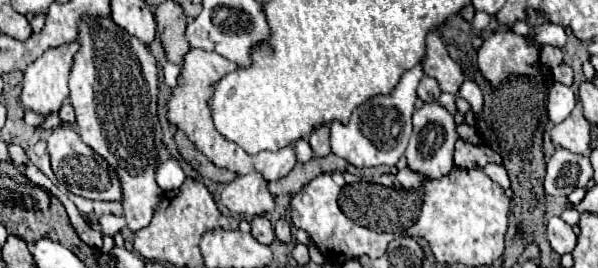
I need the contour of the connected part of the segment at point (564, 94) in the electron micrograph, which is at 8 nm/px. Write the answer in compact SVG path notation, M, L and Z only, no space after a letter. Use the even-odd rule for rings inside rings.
M553 84L551 90L549 90L549 96L547 96L547 114L549 114L549 120L553 124L563 122L571 114L575 102L577 102L575 94L573 94L573 90L569 86L565 86L565 84Z

